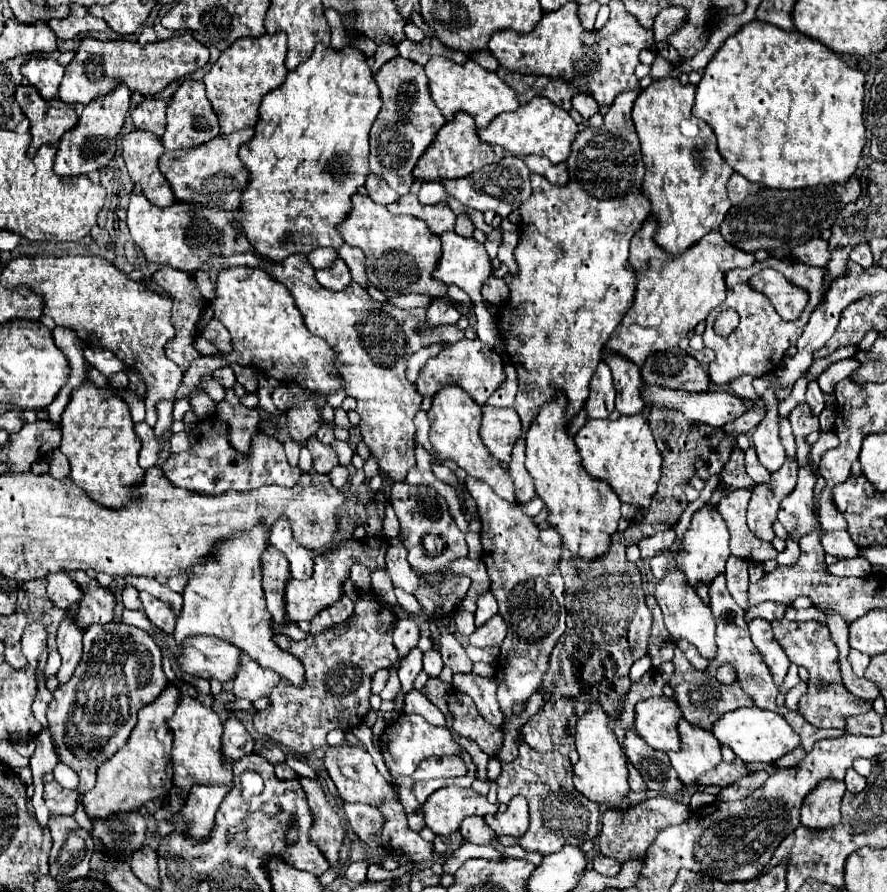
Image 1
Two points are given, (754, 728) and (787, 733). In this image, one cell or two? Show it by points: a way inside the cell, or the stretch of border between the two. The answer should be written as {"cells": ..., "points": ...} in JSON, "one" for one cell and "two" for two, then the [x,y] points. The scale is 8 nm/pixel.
{"cells":"one","points":[[770,728]]}

